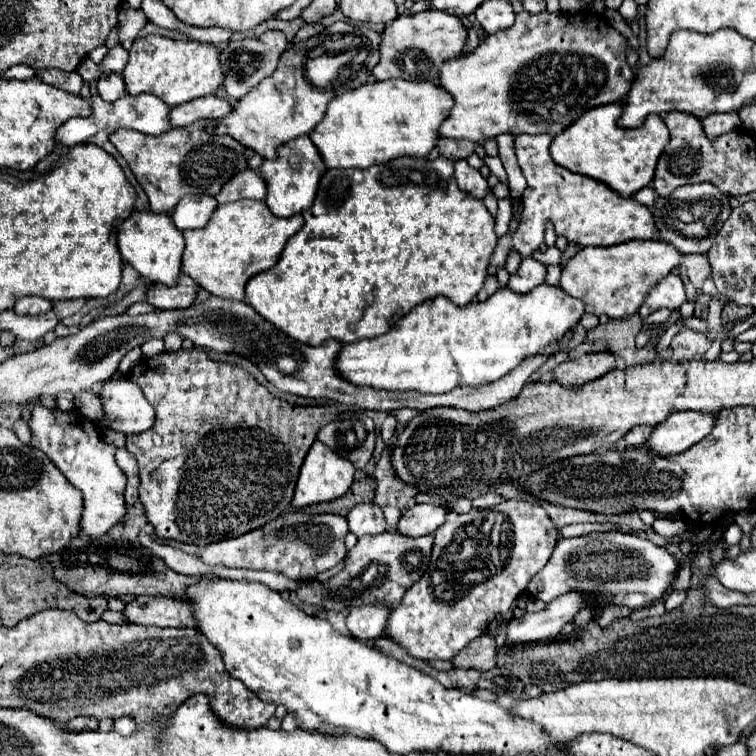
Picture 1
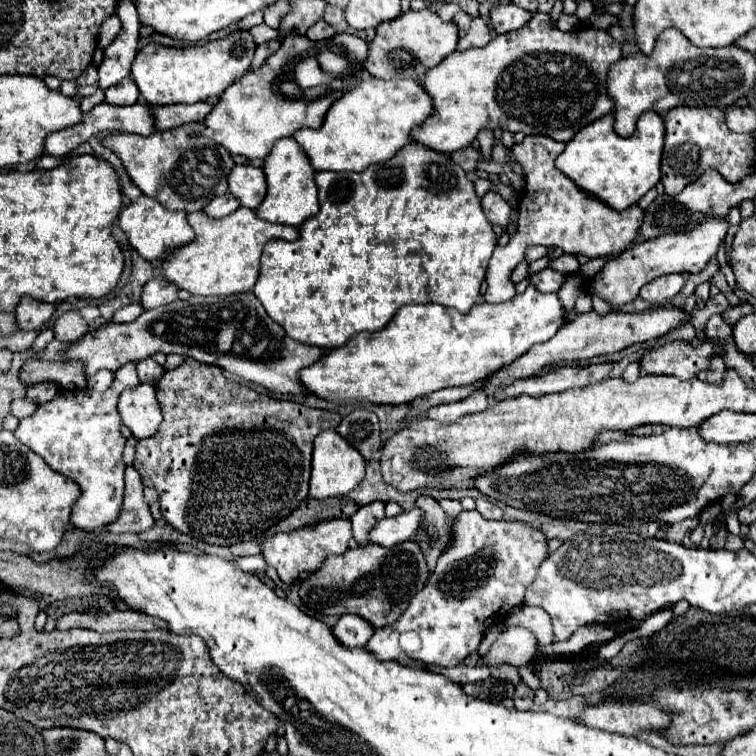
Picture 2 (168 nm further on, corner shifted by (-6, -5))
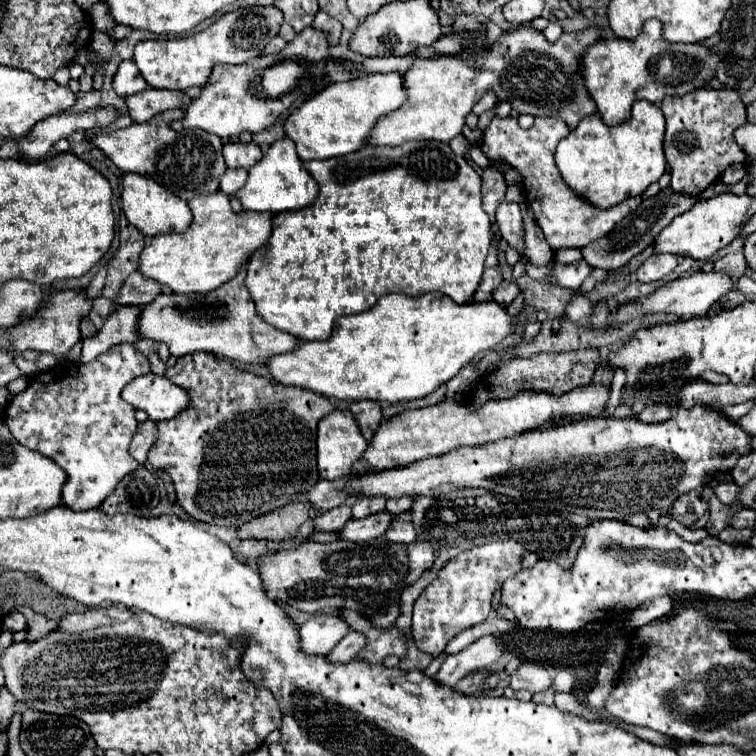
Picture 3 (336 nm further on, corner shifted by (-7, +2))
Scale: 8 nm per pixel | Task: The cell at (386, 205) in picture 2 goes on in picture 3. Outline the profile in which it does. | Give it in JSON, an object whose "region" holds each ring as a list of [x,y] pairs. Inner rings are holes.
{"region":[[[428,140],[428,142],[404,142],[400,146],[364,146],[364,150],[356,150],[356,154],[346,154],[344,158],[328,158],[328,162],[306,162],[304,168],[308,174],[312,174],[312,178],[318,184],[316,200],[302,210],[276,214],[272,220],[272,234],[268,238],[268,244],[256,250],[246,262],[246,270],[248,270],[246,288],[252,294],[260,318],[296,336],[298,340],[326,340],[330,338],[330,330],[338,316],[370,310],[380,296],[390,292],[398,292],[398,294],[402,292],[410,296],[420,296],[426,292],[442,292],[458,304],[466,304],[468,300],[472,300],[472,294],[476,292],[484,272],[484,258],[488,254],[492,226],[488,214],[482,210],[480,176],[464,160],[464,156],[460,156],[458,160],[458,156],[450,150],[446,142]]]}

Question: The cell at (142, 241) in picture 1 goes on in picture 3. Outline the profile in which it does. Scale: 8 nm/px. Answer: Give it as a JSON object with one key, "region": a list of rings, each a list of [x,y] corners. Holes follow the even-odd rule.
{"region":[[[124,174],[122,178],[122,210],[126,218],[144,234],[144,236],[156,236],[160,232],[184,232],[192,224],[192,212],[188,208],[188,202],[178,198],[176,194],[162,188],[158,182],[154,182],[148,176],[142,174]]]}

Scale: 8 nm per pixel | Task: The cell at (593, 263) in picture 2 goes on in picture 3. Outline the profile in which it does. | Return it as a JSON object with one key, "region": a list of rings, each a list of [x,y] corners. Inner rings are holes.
{"region":[[[666,188],[656,198],[642,200],[642,204],[632,214],[628,214],[628,218],[624,218],[624,222],[618,222],[618,226],[614,226],[612,234],[608,234],[608,236],[584,246],[582,248],[582,256],[594,268],[604,268],[608,272],[618,270],[624,264],[628,264],[630,258],[634,258],[646,246],[650,246],[654,242],[656,234],[660,234],[660,230],[664,230],[672,222],[674,216],[680,216],[680,214],[688,212],[694,204],[696,204],[694,196],[682,196],[682,194],[676,194],[670,188]]]}

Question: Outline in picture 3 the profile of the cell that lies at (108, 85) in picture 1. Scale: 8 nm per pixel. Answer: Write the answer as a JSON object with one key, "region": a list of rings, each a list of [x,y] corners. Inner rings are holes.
{"region":[[[124,60],[124,62],[120,62],[120,66],[118,66],[118,72],[116,72],[116,76],[114,76],[112,86],[114,86],[114,92],[116,92],[118,96],[126,98],[126,96],[130,96],[130,94],[138,94],[138,92],[144,90],[148,84],[144,82],[144,78],[142,78],[142,74],[140,74],[136,62],[134,62],[134,60]]]}

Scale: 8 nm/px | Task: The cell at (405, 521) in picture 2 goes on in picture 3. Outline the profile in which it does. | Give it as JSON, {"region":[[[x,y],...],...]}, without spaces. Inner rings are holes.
{"region":[[[388,512],[372,514],[364,520],[354,520],[350,518],[336,534],[340,540],[350,540],[350,542],[368,542],[372,538],[380,538],[388,526],[390,526],[392,516]]]}

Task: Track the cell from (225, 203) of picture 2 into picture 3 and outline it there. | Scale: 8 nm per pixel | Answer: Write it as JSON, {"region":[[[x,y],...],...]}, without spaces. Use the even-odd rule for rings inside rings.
{"region":[[[226,170],[220,178],[220,190],[232,196],[236,190],[244,186],[246,178],[248,178],[248,170]]]}

